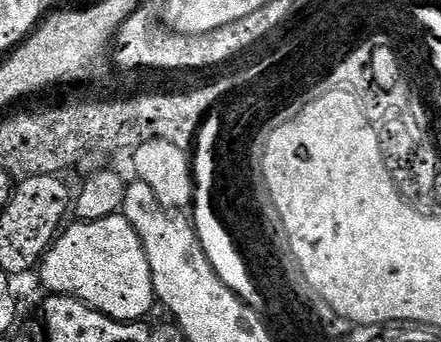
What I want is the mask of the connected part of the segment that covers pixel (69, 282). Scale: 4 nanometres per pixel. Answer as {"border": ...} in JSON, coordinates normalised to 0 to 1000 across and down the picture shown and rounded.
{"border":[[[268,623],[238,643],[172,646],[168,658],[154,658],[127,693],[84,781],[104,857],[172,871],[268,942],[327,939],[356,874],[324,705],[302,655]]]}

